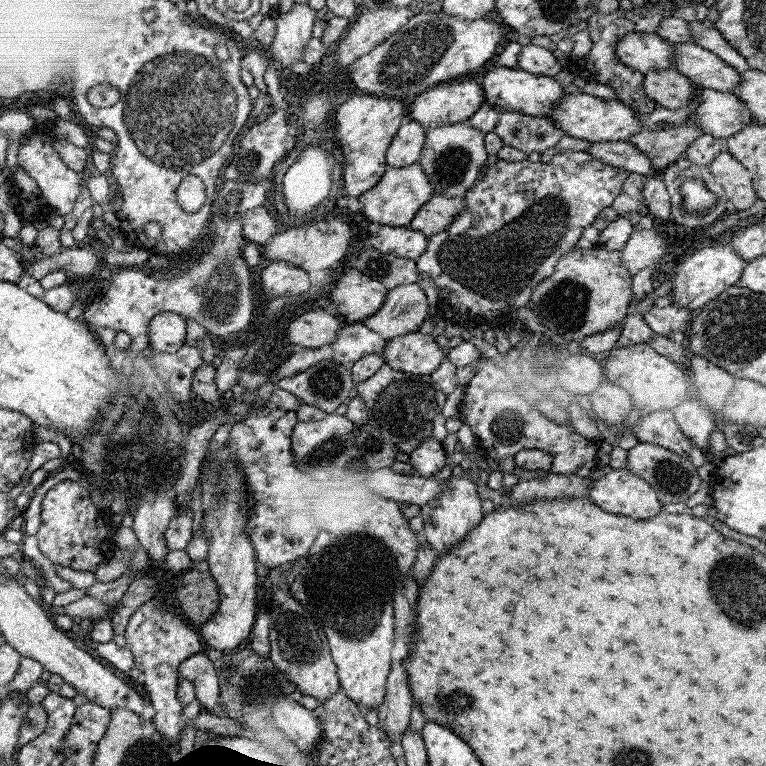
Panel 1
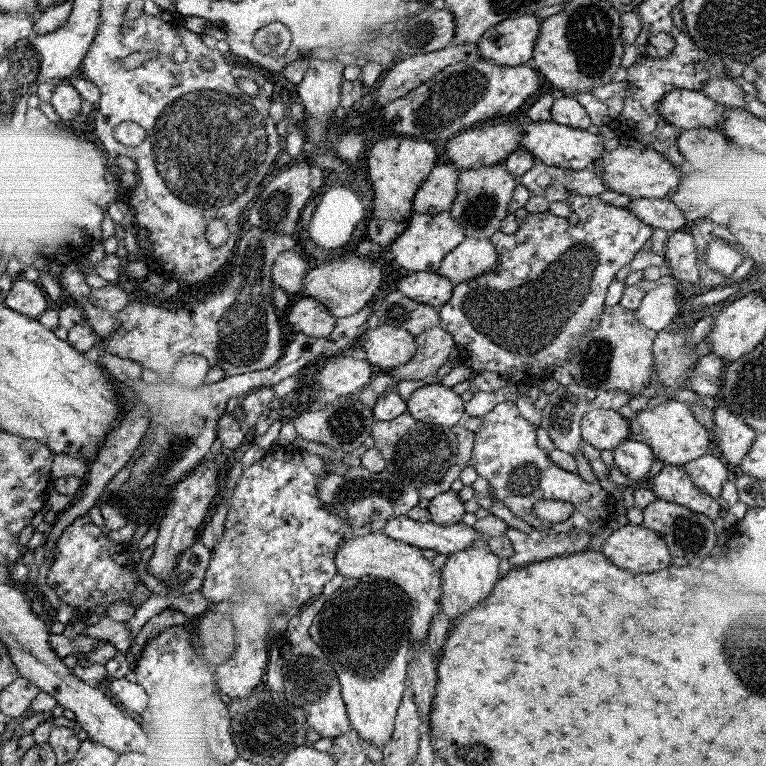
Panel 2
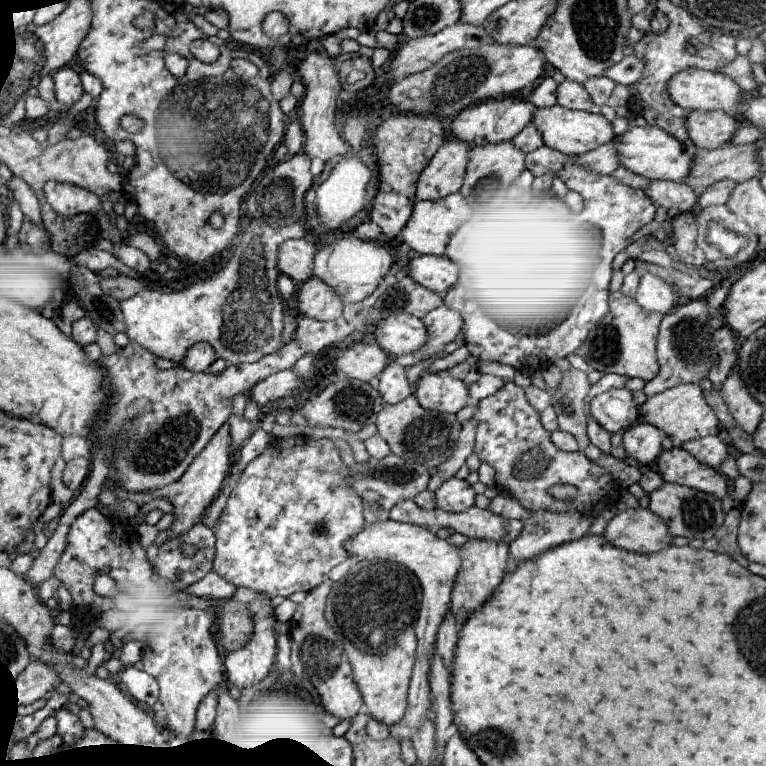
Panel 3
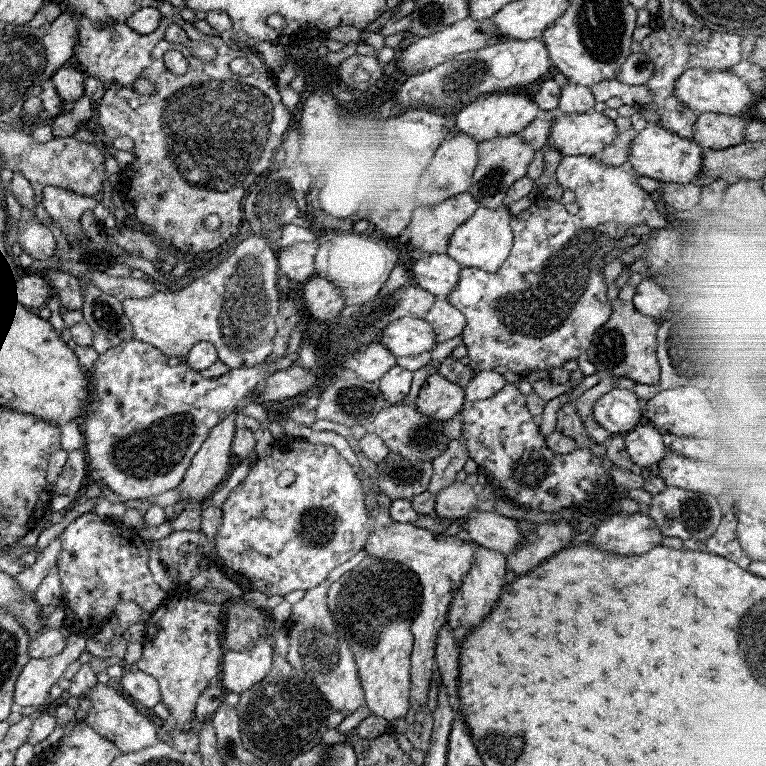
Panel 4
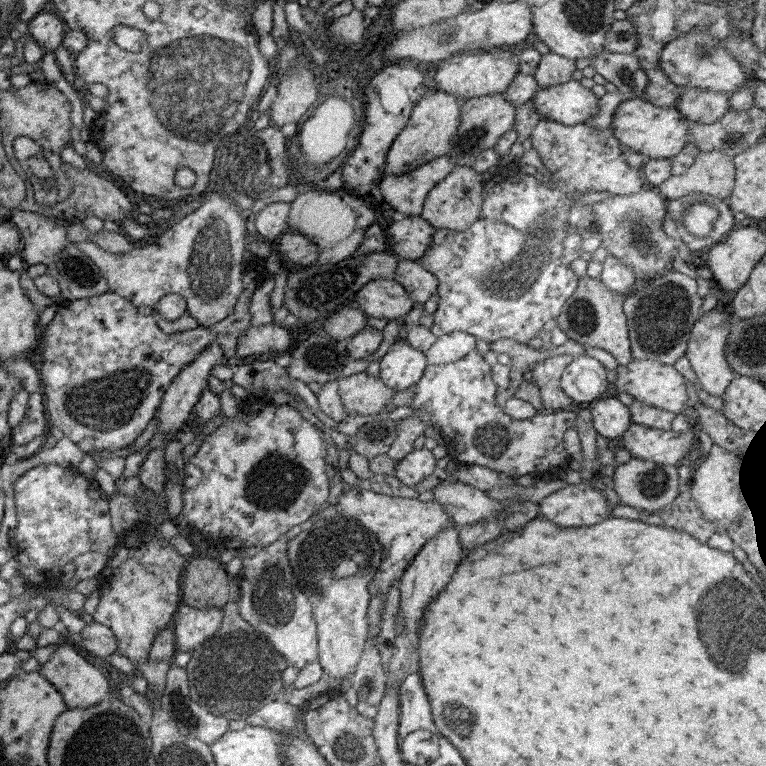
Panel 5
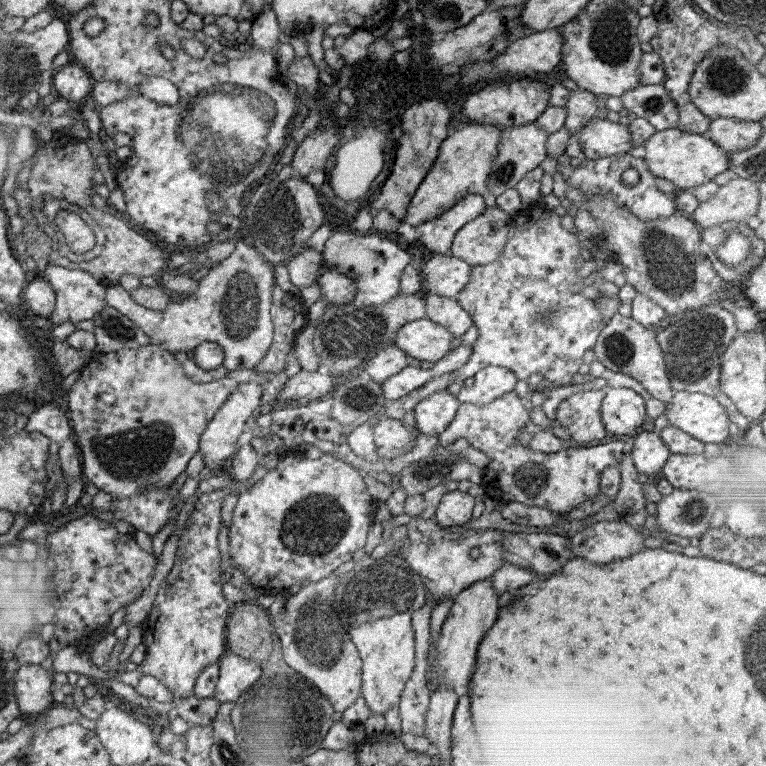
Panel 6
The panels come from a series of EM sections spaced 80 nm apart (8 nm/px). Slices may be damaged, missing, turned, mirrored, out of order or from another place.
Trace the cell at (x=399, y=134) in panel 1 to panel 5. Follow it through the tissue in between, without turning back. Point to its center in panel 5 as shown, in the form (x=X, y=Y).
(x=433, y=124)

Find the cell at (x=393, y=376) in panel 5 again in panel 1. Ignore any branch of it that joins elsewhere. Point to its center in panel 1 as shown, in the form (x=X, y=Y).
(x=420, y=354)

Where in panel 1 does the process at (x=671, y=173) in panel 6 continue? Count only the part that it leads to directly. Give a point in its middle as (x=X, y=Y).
(x=587, y=117)

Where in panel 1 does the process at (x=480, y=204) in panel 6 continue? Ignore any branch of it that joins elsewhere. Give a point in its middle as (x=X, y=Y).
(x=395, y=201)

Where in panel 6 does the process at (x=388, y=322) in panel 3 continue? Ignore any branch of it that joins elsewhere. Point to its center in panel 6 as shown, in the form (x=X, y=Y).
(x=424, y=340)

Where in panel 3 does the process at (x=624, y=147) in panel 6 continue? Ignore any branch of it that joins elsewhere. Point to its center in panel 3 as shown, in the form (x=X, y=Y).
(x=571, y=132)

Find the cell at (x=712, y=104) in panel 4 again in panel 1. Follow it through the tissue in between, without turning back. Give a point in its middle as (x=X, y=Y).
(x=645, y=52)

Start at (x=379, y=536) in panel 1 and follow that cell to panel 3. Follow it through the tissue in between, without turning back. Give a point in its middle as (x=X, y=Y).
(x=436, y=563)

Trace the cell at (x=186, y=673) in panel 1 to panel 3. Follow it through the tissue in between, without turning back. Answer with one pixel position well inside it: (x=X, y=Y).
(x=228, y=733)

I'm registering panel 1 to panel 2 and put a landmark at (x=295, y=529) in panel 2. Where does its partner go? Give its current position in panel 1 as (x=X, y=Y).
(x=278, y=486)

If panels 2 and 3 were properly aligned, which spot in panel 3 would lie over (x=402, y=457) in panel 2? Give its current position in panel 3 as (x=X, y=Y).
(x=409, y=441)

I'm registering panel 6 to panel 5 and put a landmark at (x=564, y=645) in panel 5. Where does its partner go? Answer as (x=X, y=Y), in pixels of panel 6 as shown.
(x=610, y=677)

